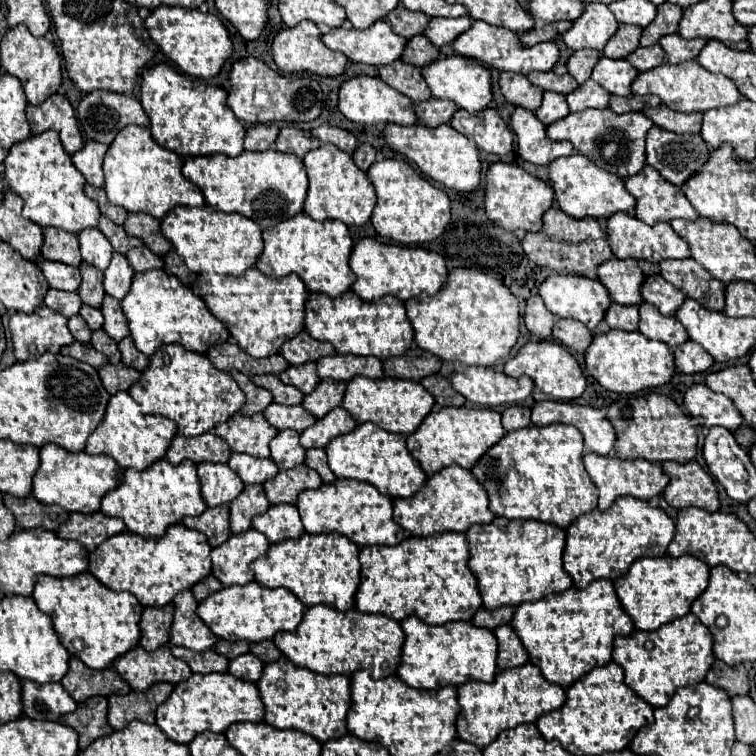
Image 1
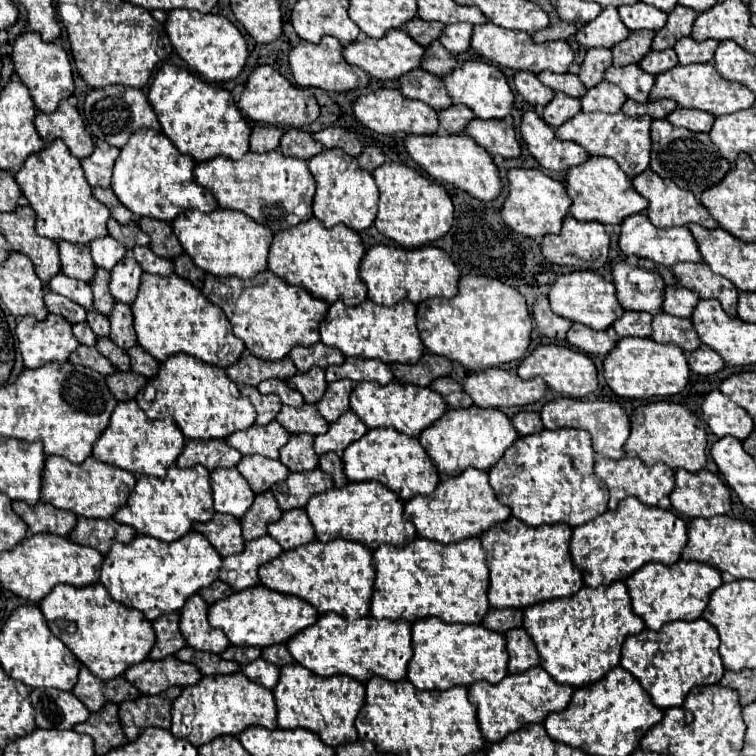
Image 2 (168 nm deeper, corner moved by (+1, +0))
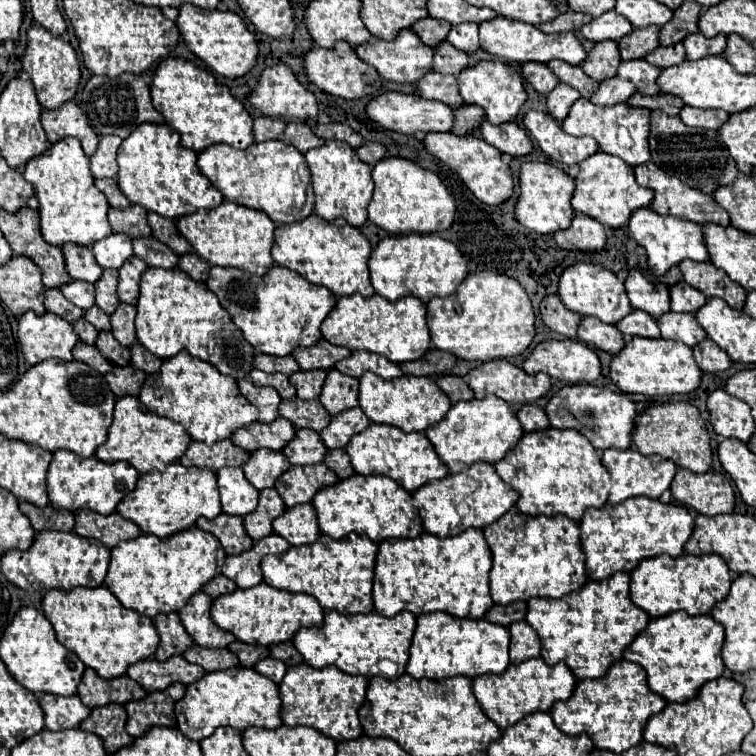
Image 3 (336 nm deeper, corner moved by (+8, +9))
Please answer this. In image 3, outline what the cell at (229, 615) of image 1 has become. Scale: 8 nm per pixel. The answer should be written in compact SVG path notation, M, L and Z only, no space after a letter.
M260 583L250 589L236 589L214 599L212 619L220 629L226 629L236 635L236 639L254 645L278 645L290 641L294 633L302 627L322 627L324 609L310 595L296 595L278 591L266 583Z

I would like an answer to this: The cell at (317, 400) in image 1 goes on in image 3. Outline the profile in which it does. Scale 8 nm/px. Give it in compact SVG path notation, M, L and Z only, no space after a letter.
M336 369L328 371L326 383L320 393L320 403L328 409L330 415L342 413L358 405L358 379L342 375Z

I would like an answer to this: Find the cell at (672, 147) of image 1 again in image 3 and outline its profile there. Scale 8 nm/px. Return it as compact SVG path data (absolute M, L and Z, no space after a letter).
M652 111L650 151L652 161L660 169L666 169L666 173L674 173L674 177L678 177L682 183L706 195L712 195L722 185L734 183L738 177L738 167L730 157L726 145L720 141L718 131L688 127L680 121L680 117L670 117L662 111Z

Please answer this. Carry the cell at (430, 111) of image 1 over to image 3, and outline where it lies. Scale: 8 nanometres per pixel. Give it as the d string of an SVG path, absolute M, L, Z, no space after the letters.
M464 105L460 109L454 109L456 121L454 121L454 135L478 135L478 125L486 119L486 113L480 107Z

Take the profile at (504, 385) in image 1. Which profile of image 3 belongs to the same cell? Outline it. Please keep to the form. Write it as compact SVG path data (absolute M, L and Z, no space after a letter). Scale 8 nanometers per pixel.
M508 359L488 361L468 373L468 385L478 399L496 395L508 403L532 403L550 391L550 377L546 373L526 375L524 369L512 365Z

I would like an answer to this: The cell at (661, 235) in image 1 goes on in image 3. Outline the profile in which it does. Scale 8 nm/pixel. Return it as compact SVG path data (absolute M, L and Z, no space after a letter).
M650 207L638 209L632 213L630 223L628 223L630 237L638 241L638 245L646 247L646 257L648 257L648 267L652 269L652 277L658 279L662 277L672 265L678 265L684 259L692 261L710 261L706 243L704 243L704 233L702 227L696 223L690 223L688 219L682 217L664 217L654 213Z

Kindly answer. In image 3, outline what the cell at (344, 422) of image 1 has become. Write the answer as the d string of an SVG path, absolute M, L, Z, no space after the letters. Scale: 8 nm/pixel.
M354 407L334 415L330 425L320 431L320 437L328 449L342 449L348 445L352 435L364 431L368 425L370 419L364 415L364 411L360 407Z

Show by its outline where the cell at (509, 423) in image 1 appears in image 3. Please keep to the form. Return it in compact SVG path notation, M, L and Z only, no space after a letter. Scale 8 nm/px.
M524 405L518 411L518 419L520 419L520 423L522 423L522 427L524 427L526 433L550 427L550 421L548 421L544 409L540 409L538 405Z

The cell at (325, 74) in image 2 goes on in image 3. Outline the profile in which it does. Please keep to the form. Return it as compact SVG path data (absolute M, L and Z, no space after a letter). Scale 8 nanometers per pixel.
M338 41L336 49L322 49L322 47L314 47L312 51L308 51L304 55L304 63L306 63L306 75L310 79L310 83L314 83L318 89L354 101L354 99L362 99L368 95L376 95L382 87L382 79L378 75L378 71L374 71L374 67L366 65L356 53L354 47L350 47L346 41Z

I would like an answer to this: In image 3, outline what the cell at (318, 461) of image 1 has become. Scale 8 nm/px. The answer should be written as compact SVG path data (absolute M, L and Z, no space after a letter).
M334 449L334 451L328 451L326 459L324 459L324 465L328 469L332 469L340 479L348 479L352 477L356 471L352 469L352 463L350 463L350 457L344 449Z

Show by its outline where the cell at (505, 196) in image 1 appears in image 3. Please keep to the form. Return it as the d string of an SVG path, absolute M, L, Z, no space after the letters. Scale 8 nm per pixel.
M538 161L524 163L520 167L520 199L516 205L516 219L540 235L552 235L560 229L568 229L574 219L574 209L570 205L572 193L574 179L560 167Z

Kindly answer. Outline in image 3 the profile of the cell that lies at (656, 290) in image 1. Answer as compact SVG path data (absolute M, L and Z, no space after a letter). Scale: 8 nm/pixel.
M680 281L674 287L670 287L670 299L672 311L676 313L696 313L706 303L706 295L690 287L686 281Z

